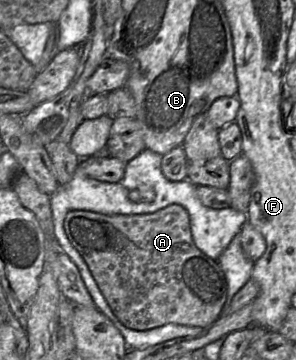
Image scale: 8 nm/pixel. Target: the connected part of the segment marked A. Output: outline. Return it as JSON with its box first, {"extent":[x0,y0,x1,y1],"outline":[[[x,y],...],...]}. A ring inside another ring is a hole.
{"extent":[64,204,228,331],"outline":[[[172,204],[151,214],[136,215],[72,210],[65,216],[64,230],[86,262],[110,308],[127,328],[142,331],[168,323],[205,328],[223,314],[228,294],[226,275],[217,260],[195,245],[188,212],[181,205]]]}

